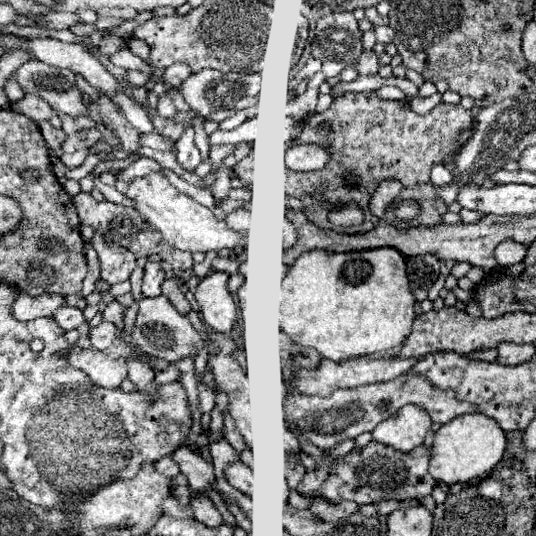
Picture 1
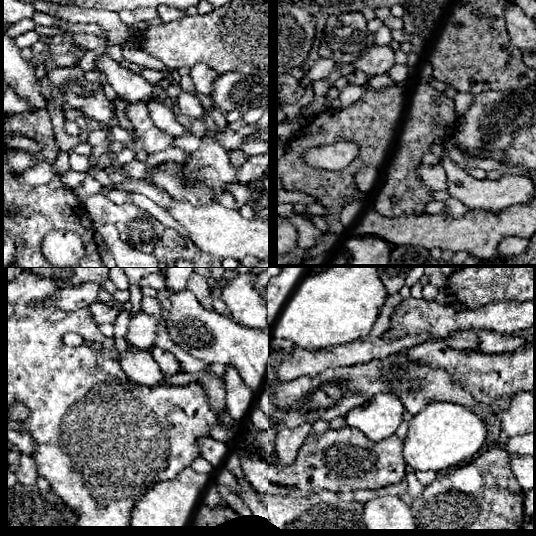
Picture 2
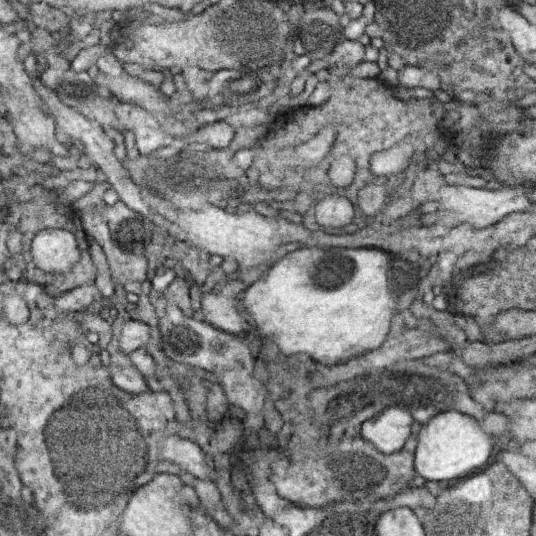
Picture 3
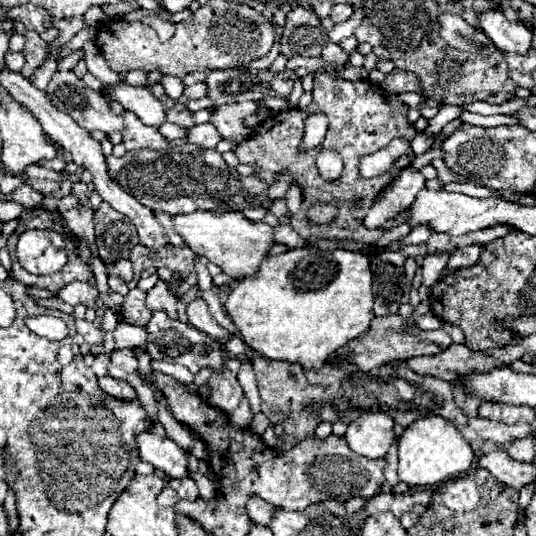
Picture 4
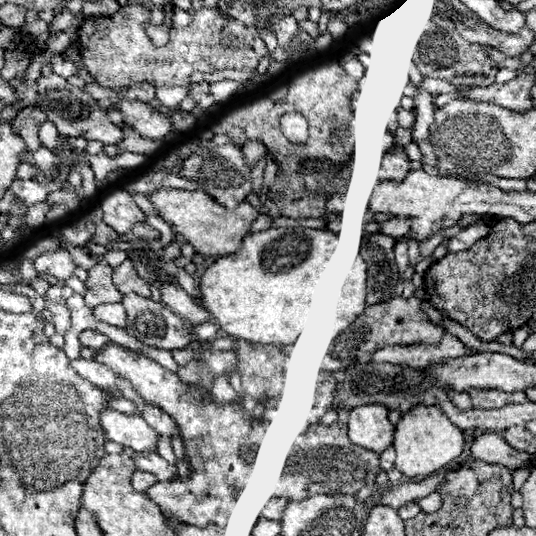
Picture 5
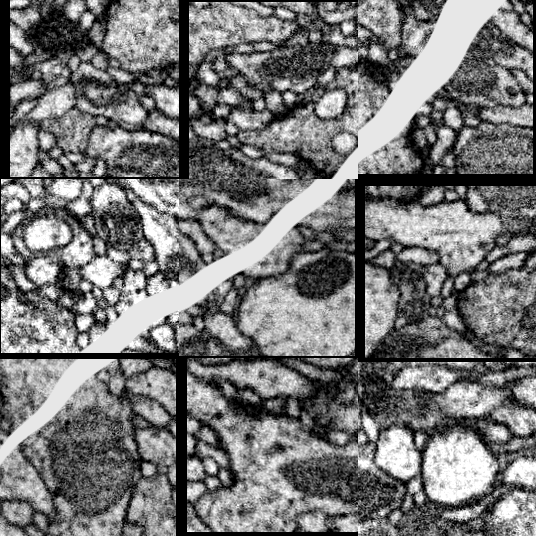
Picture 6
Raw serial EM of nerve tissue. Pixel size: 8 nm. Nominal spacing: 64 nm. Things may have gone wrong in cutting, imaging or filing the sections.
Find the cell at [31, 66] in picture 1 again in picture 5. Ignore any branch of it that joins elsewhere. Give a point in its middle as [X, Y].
[75, 112]

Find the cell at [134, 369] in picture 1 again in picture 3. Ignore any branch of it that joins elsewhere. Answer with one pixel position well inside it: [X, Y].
[144, 363]

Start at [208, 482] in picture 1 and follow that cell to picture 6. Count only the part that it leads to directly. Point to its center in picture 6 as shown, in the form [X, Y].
[157, 446]

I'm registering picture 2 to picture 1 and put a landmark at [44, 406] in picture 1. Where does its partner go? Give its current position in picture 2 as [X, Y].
[80, 401]

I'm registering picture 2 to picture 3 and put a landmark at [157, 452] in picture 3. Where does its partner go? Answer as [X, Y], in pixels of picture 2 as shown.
[178, 448]

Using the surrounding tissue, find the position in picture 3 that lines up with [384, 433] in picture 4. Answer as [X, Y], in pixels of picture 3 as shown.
[400, 429]

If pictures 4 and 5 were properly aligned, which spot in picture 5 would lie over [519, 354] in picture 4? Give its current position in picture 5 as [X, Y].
[513, 342]

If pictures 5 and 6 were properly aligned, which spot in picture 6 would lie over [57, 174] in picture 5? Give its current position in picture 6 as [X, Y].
[81, 154]

